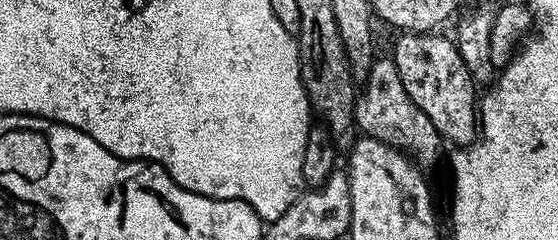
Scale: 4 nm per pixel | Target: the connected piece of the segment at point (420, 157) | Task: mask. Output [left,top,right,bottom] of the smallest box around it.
[354,57,442,168]

